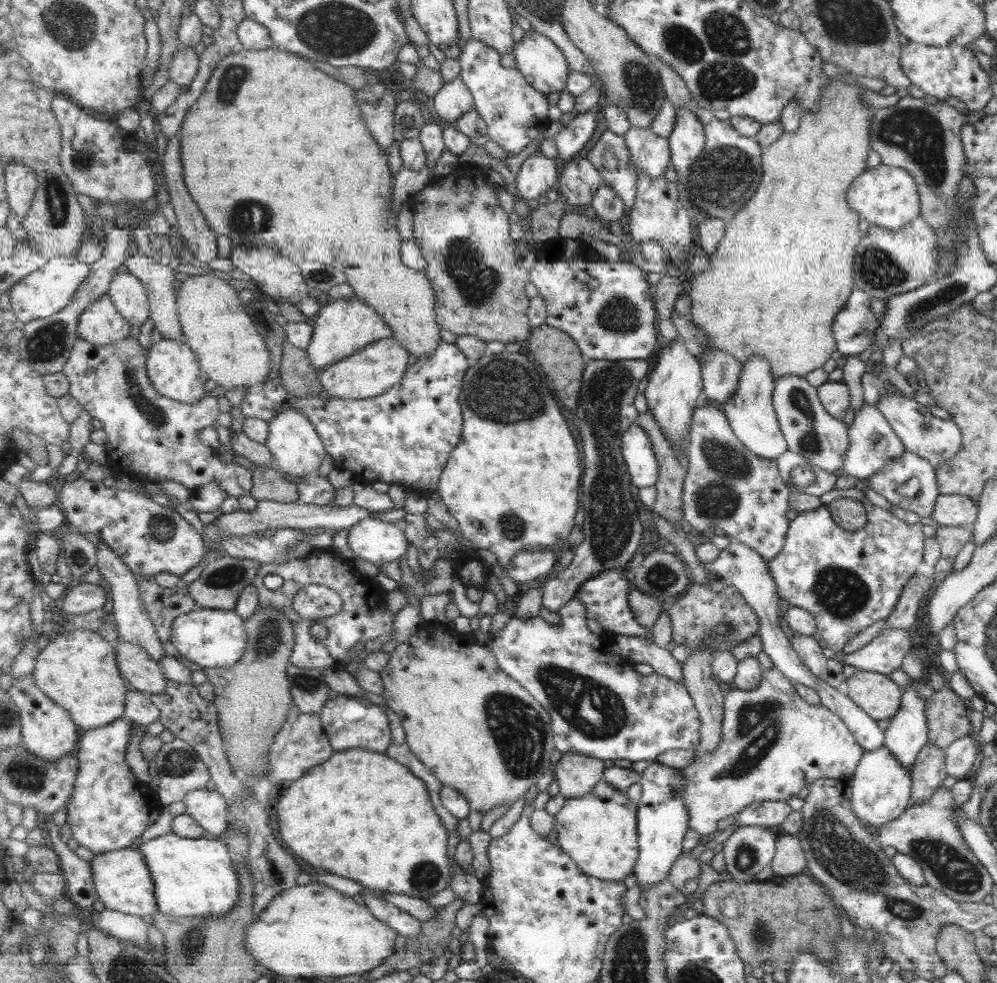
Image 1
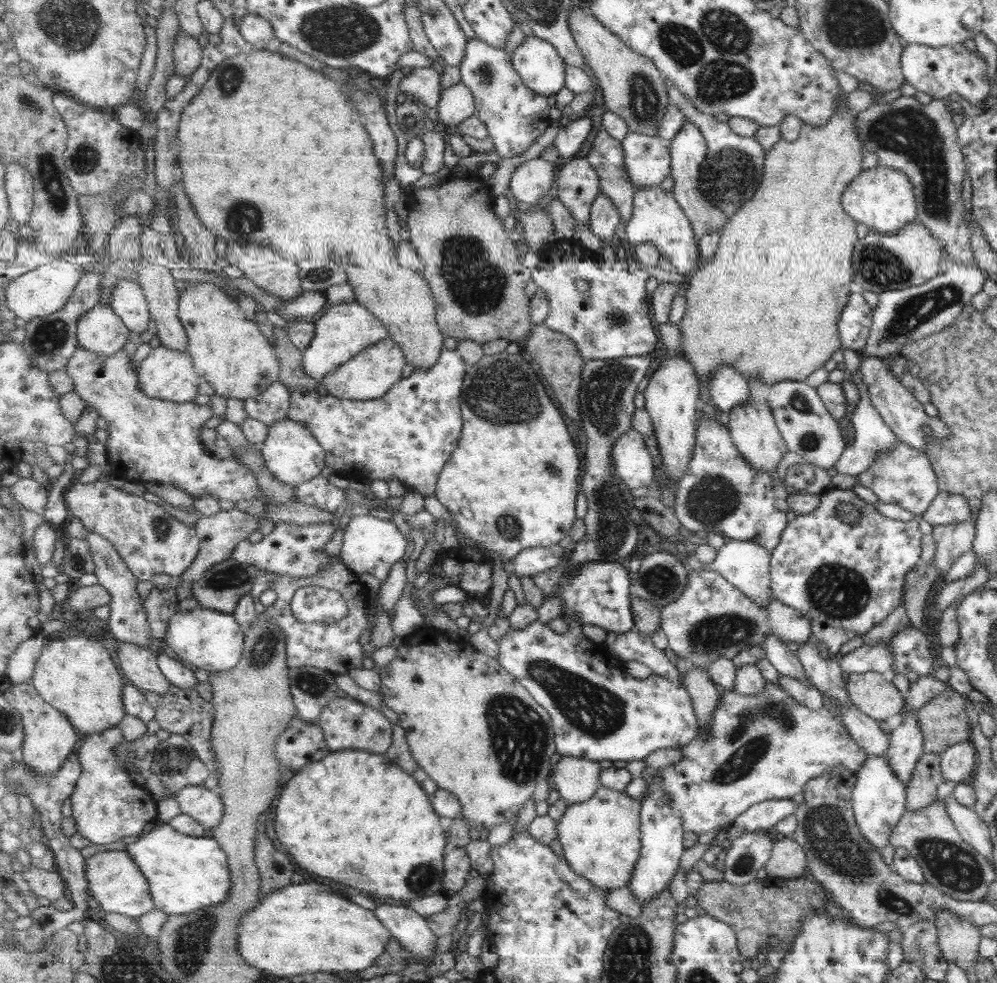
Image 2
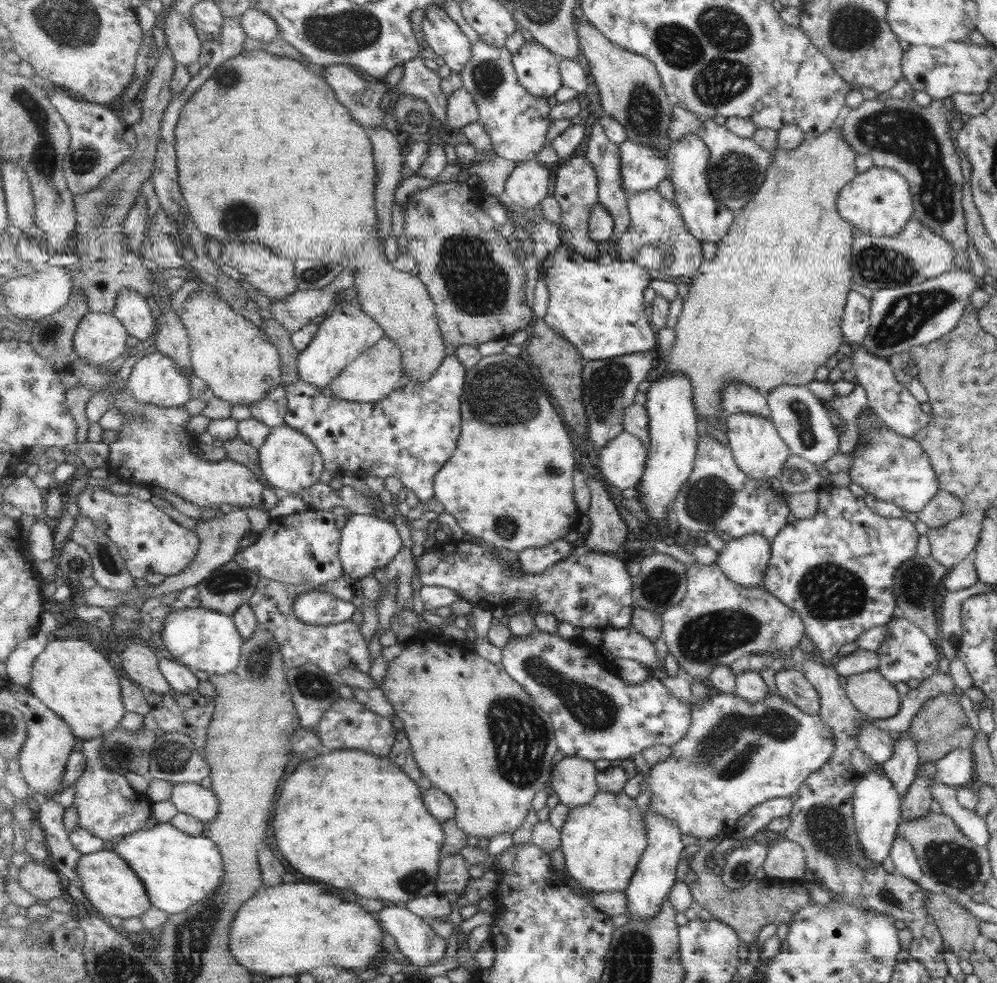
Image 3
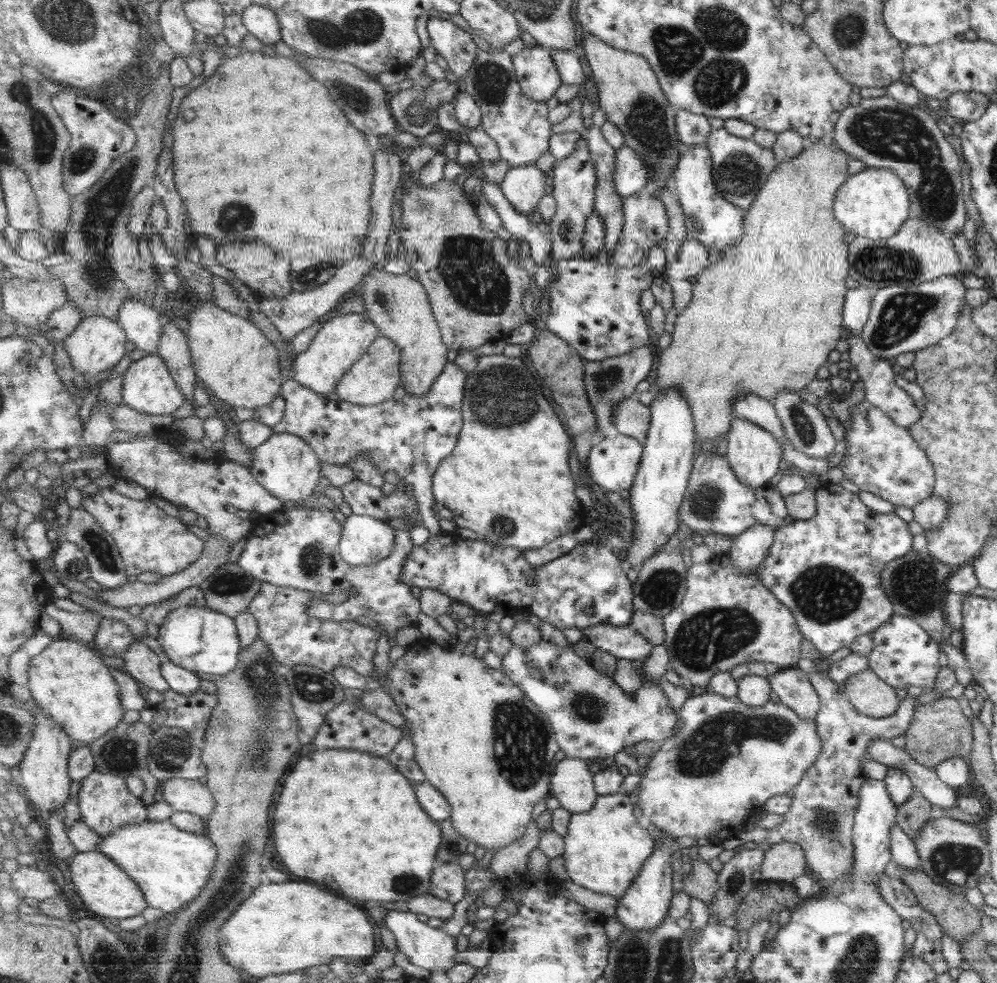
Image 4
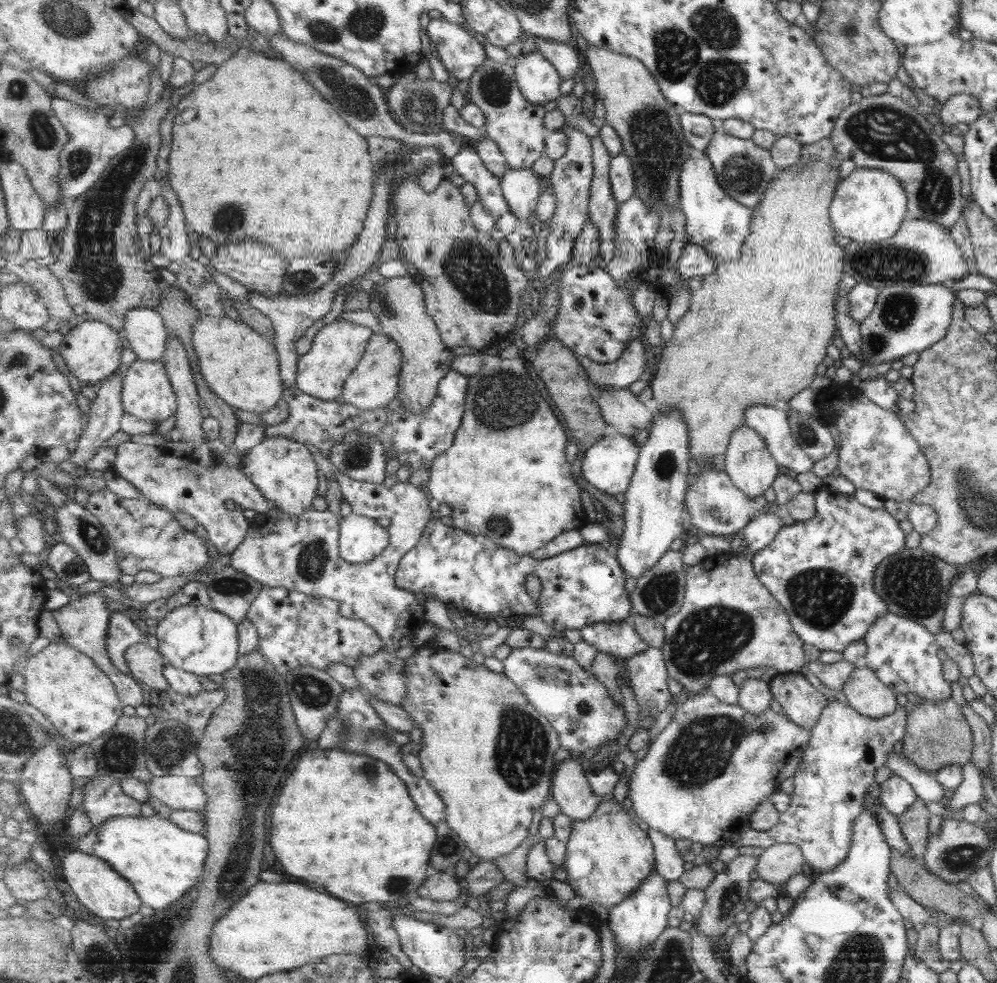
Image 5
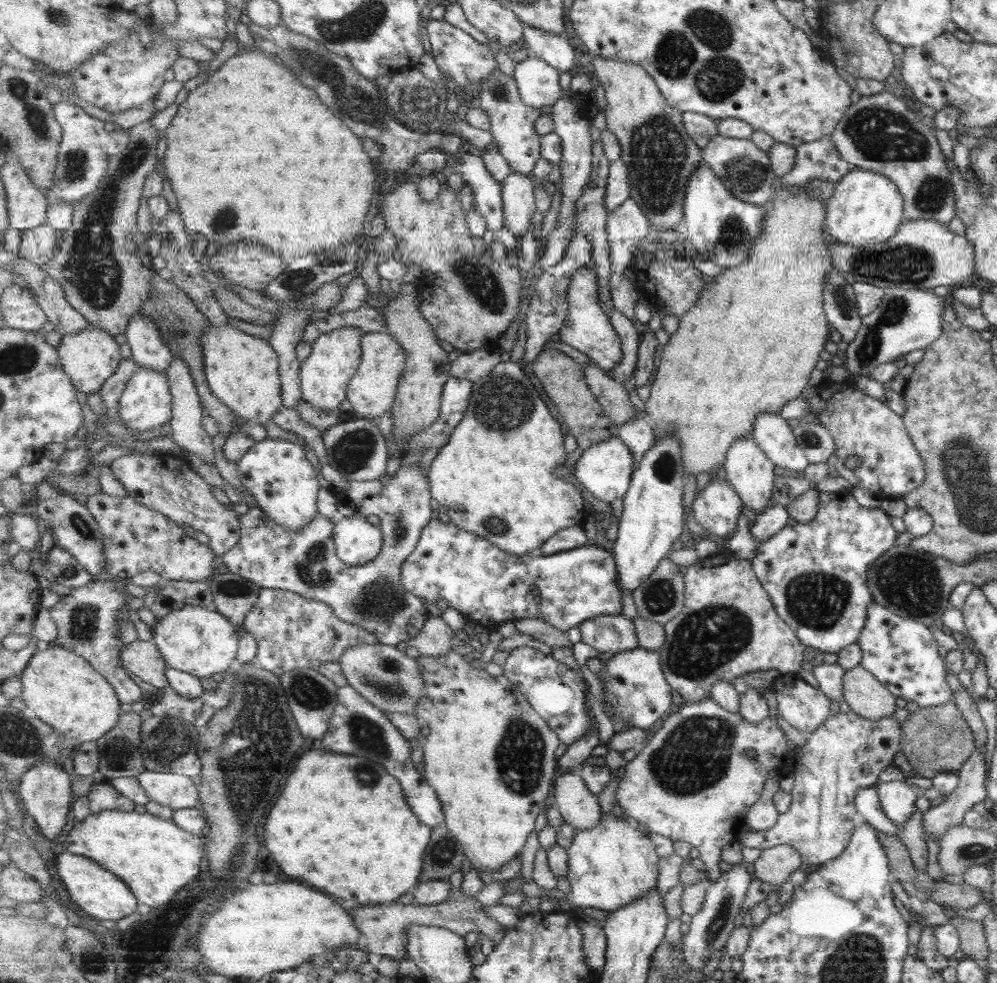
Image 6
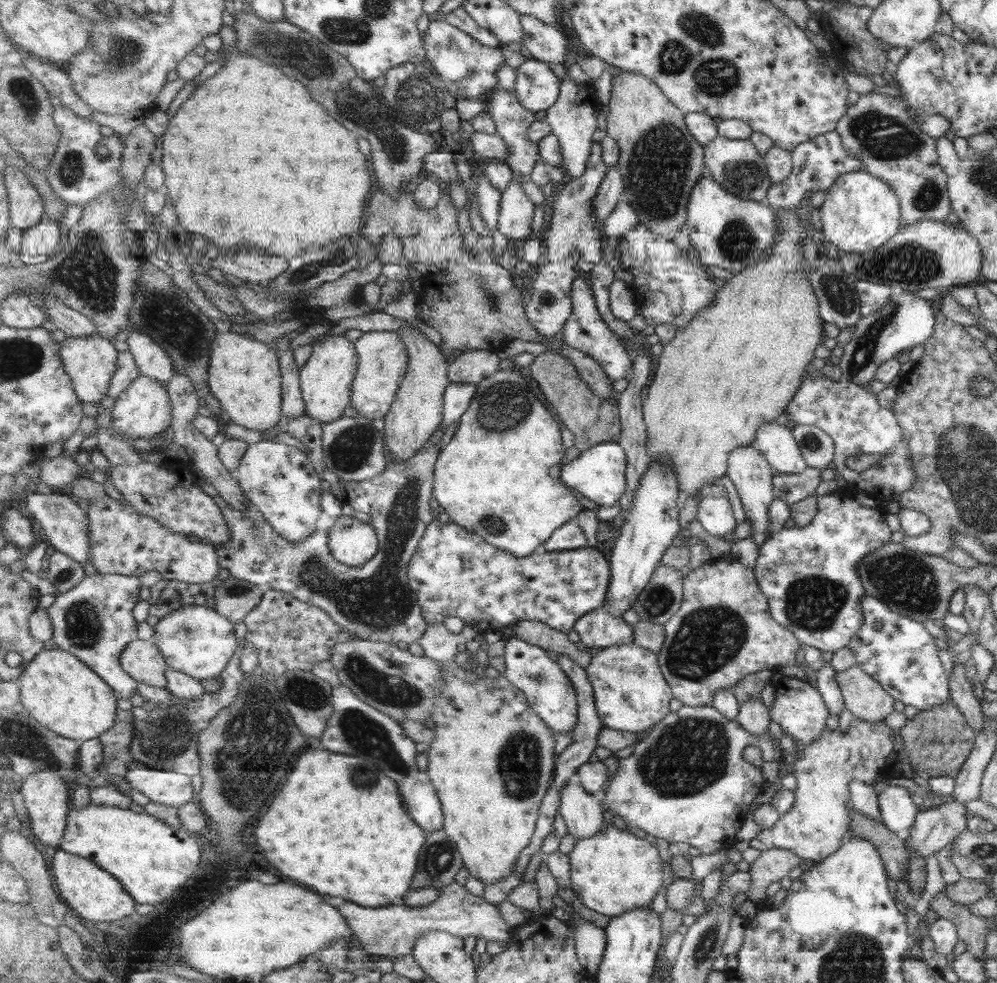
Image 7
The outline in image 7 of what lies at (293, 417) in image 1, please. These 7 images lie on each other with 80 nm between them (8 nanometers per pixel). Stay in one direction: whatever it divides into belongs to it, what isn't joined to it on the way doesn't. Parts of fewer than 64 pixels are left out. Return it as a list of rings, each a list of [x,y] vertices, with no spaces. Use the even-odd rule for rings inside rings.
[[[270,440],[250,444],[234,475],[252,506],[263,513],[281,536],[302,542],[317,530],[323,514],[321,478],[312,460],[301,450]]]

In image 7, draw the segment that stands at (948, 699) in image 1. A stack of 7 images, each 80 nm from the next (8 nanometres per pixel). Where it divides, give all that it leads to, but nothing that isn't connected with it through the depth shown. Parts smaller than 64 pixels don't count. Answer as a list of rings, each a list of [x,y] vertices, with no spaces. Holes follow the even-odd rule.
[[[949,700],[941,705],[917,711],[910,720],[905,721],[905,725],[899,729],[897,734],[902,740],[903,752],[909,759],[914,774],[919,778],[928,779],[937,776],[950,776],[951,778],[957,776],[958,770],[971,750],[975,732]]]

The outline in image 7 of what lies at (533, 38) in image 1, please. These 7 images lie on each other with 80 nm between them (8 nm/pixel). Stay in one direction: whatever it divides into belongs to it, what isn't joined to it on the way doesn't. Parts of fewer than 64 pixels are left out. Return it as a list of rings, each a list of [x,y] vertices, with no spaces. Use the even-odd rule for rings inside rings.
[[[526,59],[516,71],[516,92],[523,107],[539,113],[549,111],[559,100],[561,78],[549,63]]]

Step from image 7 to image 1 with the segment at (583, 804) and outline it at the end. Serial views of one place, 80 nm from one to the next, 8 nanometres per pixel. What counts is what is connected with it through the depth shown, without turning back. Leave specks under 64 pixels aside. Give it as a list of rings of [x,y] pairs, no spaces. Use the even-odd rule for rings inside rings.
[[[578,752],[563,753],[555,764],[555,778],[560,792],[569,798],[583,798],[604,780],[607,770],[601,758]]]

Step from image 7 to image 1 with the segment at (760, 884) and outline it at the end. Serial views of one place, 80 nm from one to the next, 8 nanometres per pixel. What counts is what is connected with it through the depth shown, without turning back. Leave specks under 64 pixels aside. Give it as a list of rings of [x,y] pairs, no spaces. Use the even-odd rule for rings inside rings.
[[[782,835],[774,844],[773,875],[796,875],[805,871],[805,855],[795,835]]]

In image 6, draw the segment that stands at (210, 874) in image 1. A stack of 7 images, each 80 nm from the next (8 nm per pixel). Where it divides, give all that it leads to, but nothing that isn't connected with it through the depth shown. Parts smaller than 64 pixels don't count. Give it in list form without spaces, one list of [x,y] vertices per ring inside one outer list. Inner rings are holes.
[[[112,810],[103,811],[99,814],[91,813],[84,823],[74,824],[68,832],[65,846],[67,851],[77,853],[79,856],[87,856],[120,876],[125,881],[125,884],[128,884],[129,888],[136,893],[140,904],[157,908],[157,906],[167,904],[171,898],[175,898],[178,890],[181,890],[189,882],[193,882],[199,876],[199,872],[203,868],[201,864],[207,858],[205,856],[207,840],[201,838],[201,836],[207,838],[205,834],[196,835],[192,832],[187,832],[173,821],[159,818],[148,812]]]

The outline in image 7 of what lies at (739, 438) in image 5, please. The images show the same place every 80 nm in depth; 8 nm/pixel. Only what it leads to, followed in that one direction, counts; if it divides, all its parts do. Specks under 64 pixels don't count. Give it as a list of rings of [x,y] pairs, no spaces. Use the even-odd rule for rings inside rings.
[[[756,444],[736,448],[728,460],[727,476],[732,481],[737,492],[739,493],[744,514],[746,515],[745,524],[748,522],[753,536],[756,540],[764,541],[771,535],[769,507],[771,506],[775,493],[773,492],[773,467],[772,464],[765,458],[765,455],[760,451]]]

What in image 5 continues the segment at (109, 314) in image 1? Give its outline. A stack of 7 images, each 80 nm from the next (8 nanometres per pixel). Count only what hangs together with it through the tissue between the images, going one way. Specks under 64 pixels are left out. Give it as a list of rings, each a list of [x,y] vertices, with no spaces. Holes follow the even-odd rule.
[[[82,320],[63,336],[58,347],[62,358],[71,375],[85,384],[95,384],[100,378],[108,378],[117,372],[121,365],[121,352],[123,352],[124,331],[111,328],[107,323],[99,320]]]

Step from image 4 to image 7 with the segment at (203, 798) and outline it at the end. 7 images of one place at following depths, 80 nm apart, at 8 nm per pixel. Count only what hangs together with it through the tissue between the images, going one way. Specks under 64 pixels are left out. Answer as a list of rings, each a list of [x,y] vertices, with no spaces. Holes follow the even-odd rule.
[[[133,761],[128,767],[128,773],[125,776],[128,784],[157,804],[179,808],[182,804],[197,801],[191,777],[185,773],[171,772],[167,769],[153,769],[141,761]]]

